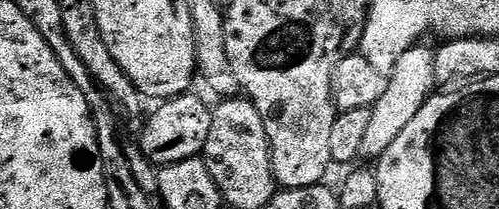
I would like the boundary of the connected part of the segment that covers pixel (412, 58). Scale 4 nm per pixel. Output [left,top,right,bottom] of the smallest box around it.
[361,44,435,160]

